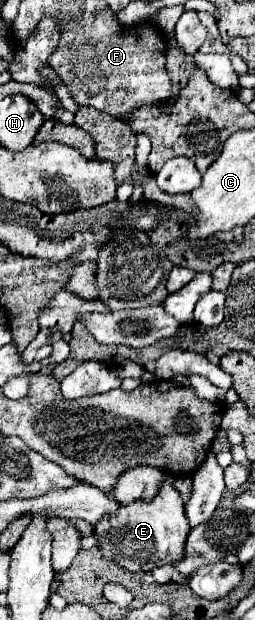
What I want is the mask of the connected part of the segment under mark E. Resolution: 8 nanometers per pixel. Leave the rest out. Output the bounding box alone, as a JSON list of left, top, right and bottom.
[95,476,191,572]

